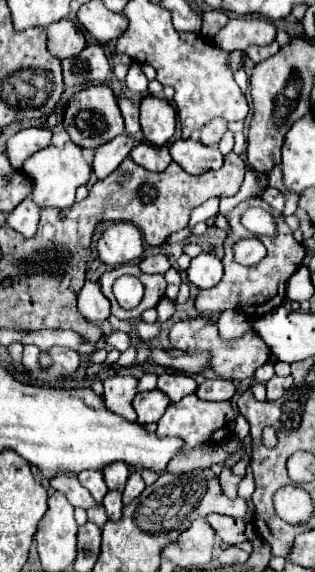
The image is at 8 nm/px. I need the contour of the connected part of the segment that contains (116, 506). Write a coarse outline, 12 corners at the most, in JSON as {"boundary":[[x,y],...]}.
{"boundary":[[108,492],[102,504],[110,520],[122,516],[122,494]]}

